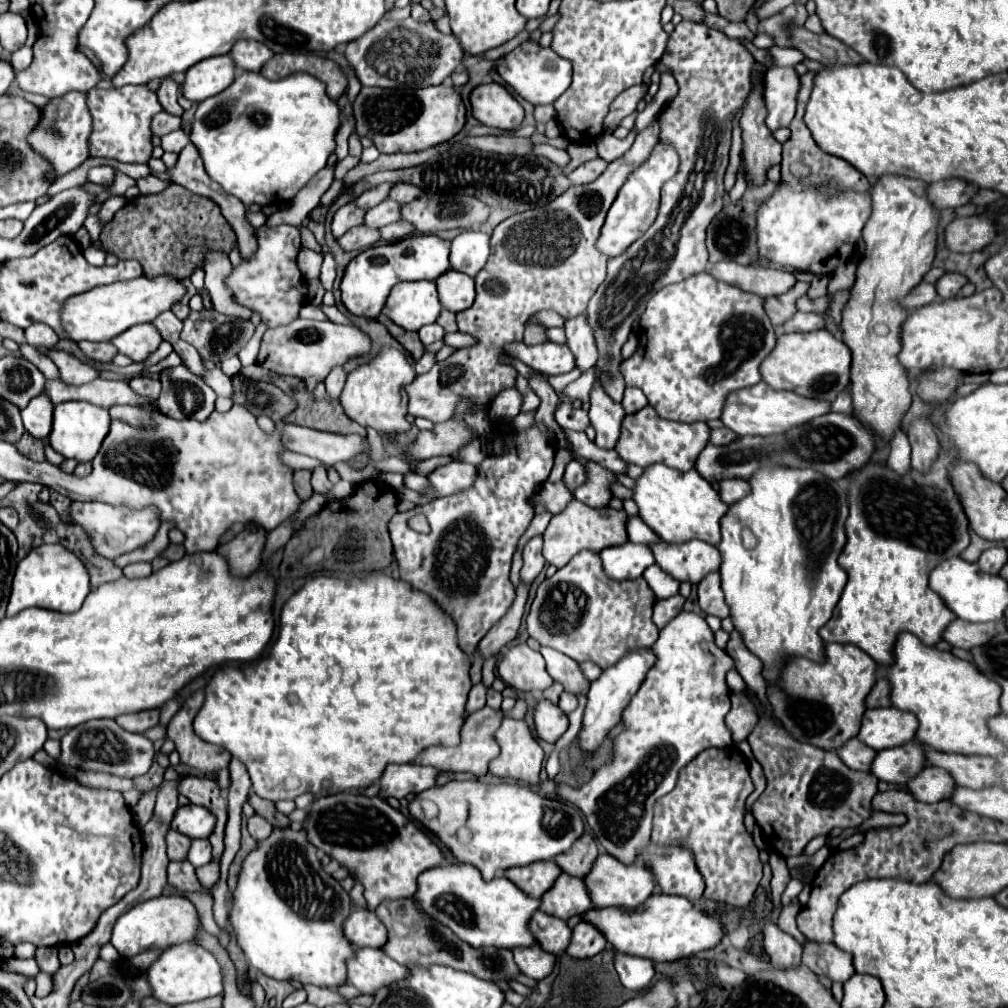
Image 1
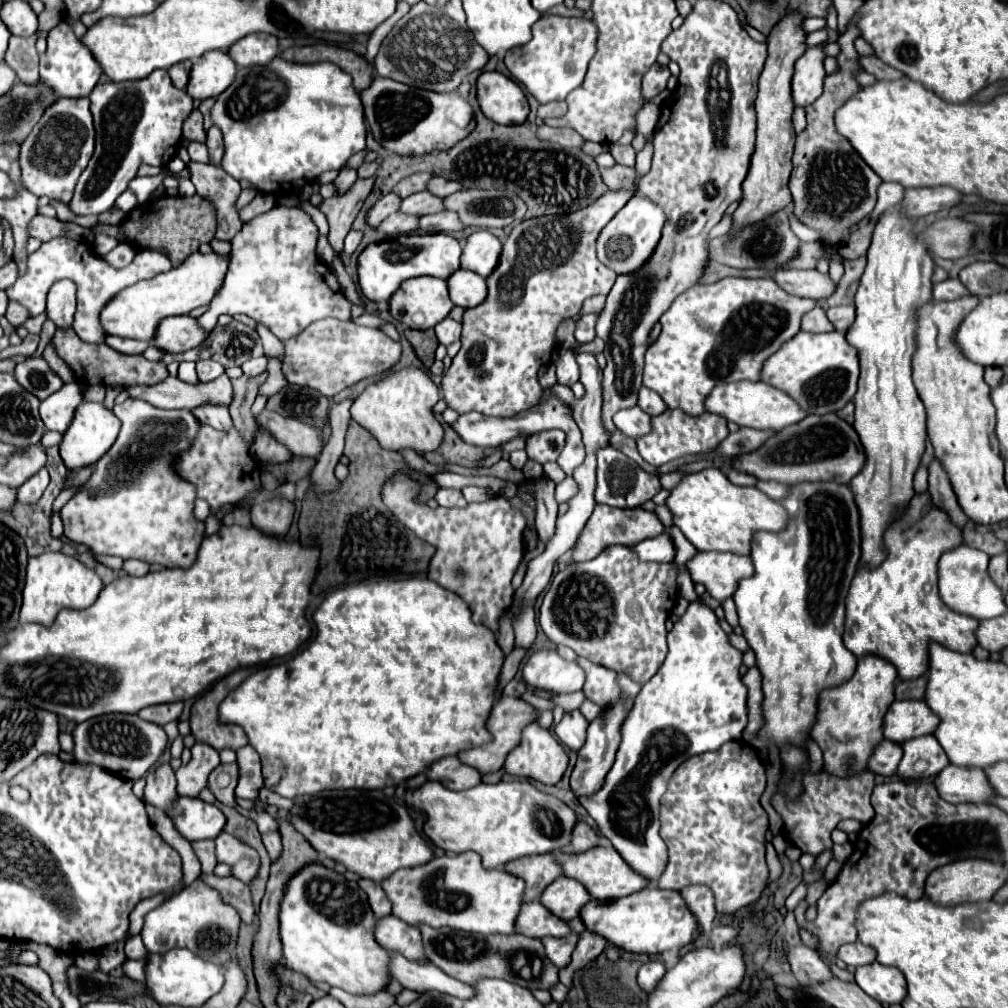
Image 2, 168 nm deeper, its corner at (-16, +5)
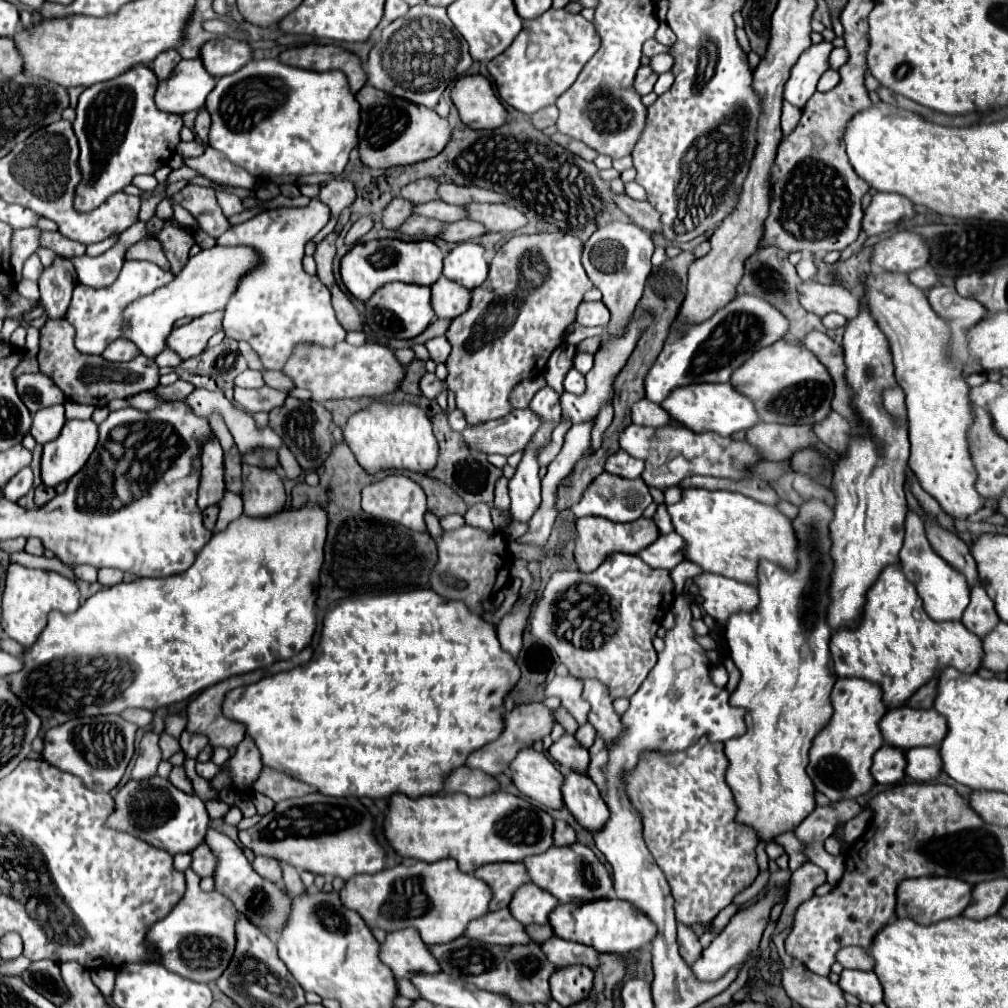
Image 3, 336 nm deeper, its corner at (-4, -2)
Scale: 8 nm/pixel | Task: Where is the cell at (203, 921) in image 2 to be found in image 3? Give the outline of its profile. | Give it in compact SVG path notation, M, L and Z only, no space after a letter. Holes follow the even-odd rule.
M186 871L186 893L180 903L168 913L168 917L156 921L146 933L146 945L154 947L160 963L176 975L198 983L210 983L222 975L228 967L236 937L234 937L236 909L232 901L216 891L202 891L200 877L194 871Z

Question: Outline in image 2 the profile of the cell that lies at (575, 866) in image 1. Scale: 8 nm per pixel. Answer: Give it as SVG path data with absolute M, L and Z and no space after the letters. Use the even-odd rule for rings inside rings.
M578 820L576 828L572 830L572 840L570 840L568 848L564 848L564 852L578 854L578 852L586 852L594 846L598 846L598 832L592 830L586 822Z

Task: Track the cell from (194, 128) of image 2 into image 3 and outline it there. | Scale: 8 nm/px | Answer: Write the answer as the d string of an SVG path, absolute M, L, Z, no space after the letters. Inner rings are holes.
M180 141L176 147L176 153L180 153L182 157L194 157L194 155L202 155L204 147L198 141L190 141L190 143Z

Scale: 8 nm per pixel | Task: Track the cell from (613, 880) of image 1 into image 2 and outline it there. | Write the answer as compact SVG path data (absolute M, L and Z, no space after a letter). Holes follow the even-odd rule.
M596 846L596 848L590 848L588 852L580 852L580 854L556 852L554 856L556 856L556 862L560 866L564 866L564 876L580 880L580 884L584 884L584 888L588 888L588 894L594 900L616 900L616 898L634 894L648 886L648 880L644 880L640 874L636 874L612 846Z

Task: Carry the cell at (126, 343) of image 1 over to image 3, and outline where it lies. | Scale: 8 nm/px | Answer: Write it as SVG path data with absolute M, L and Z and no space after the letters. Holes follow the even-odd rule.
M222 311L208 313L198 319L192 319L182 327L174 327L166 339L166 347L176 351L180 359L190 359L200 355L200 351L206 349L208 339L222 327L220 315Z

